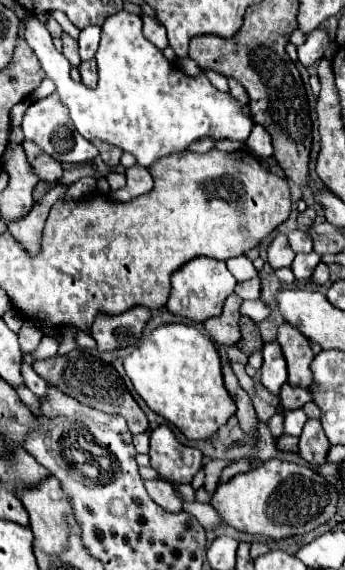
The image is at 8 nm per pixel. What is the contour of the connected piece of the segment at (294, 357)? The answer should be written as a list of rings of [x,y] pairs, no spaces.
[[[285,323],[279,327],[277,341],[287,359],[287,383],[293,387],[309,387],[313,381],[313,373],[309,367],[313,361],[313,351],[307,337],[301,331],[295,331],[295,327],[291,327],[289,323]]]

